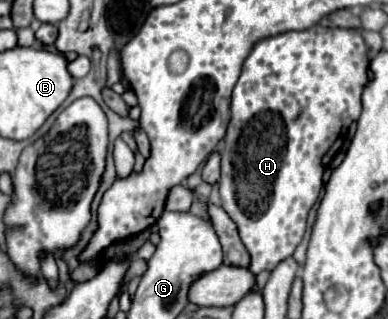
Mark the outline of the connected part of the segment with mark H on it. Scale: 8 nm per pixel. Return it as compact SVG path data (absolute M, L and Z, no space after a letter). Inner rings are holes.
M314 25L304 31L286 31L258 41L242 63L242 73L230 97L230 125L222 153L220 199L222 209L238 225L252 263L250 271L272 271L280 261L292 257L304 237L308 211L318 201L322 175L342 149L352 121L362 111L362 89L368 81L368 49L356 29L330 29Z

